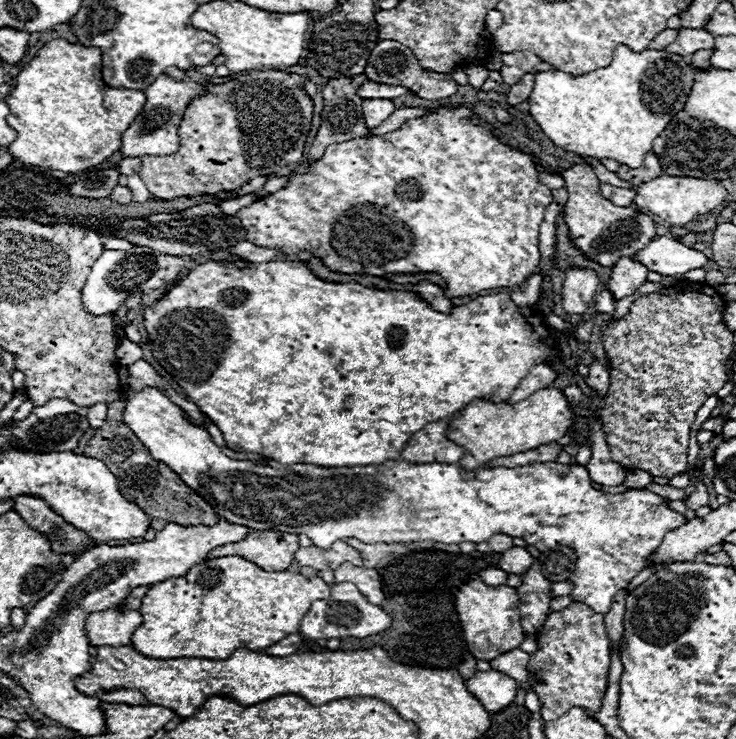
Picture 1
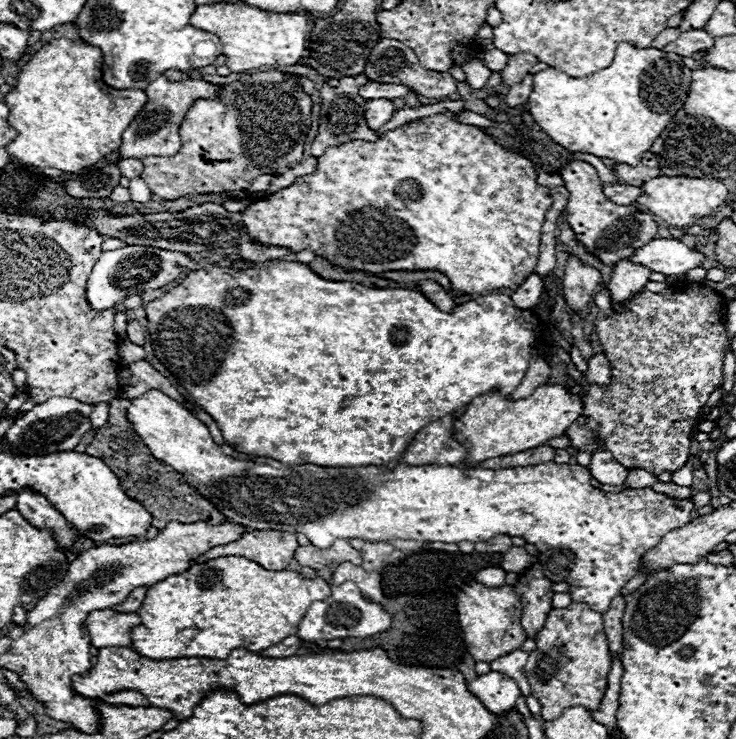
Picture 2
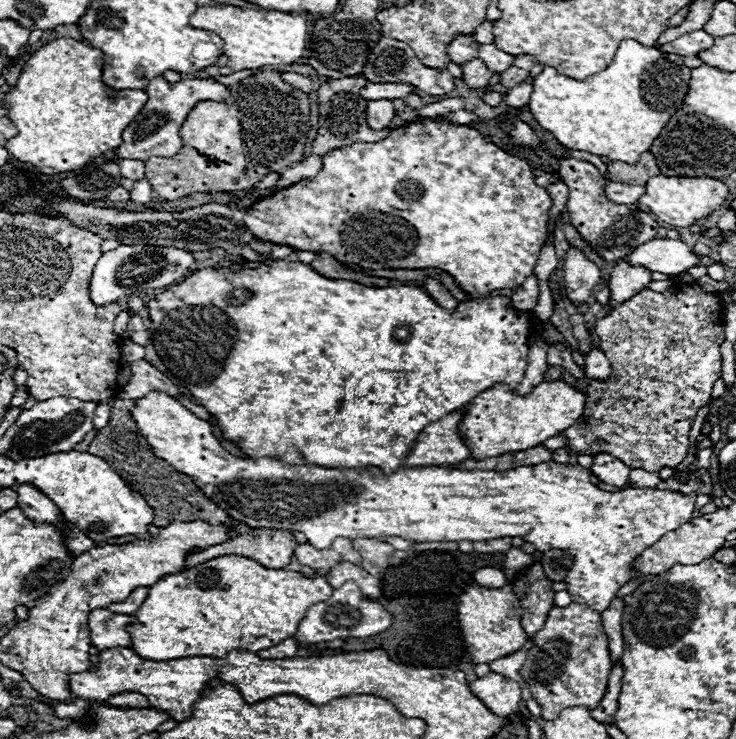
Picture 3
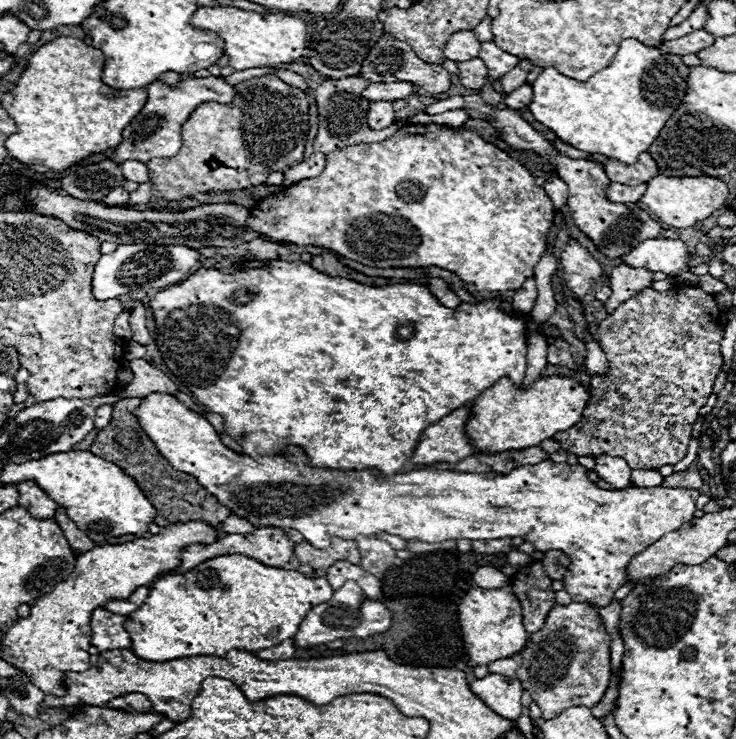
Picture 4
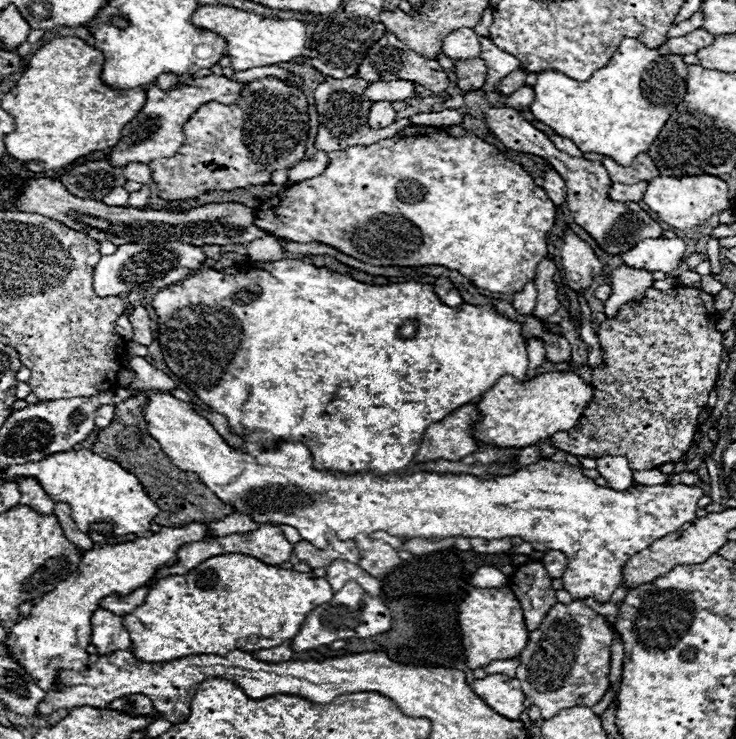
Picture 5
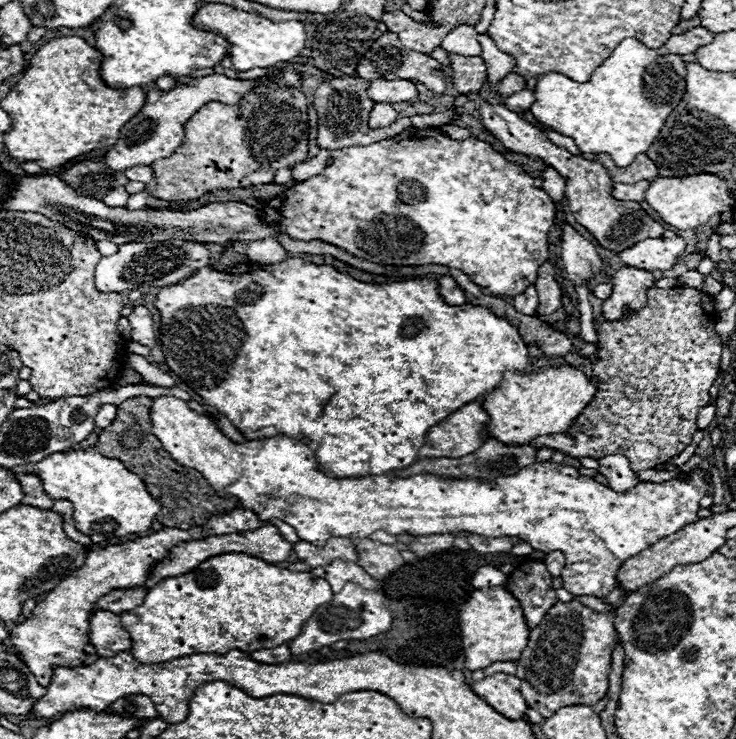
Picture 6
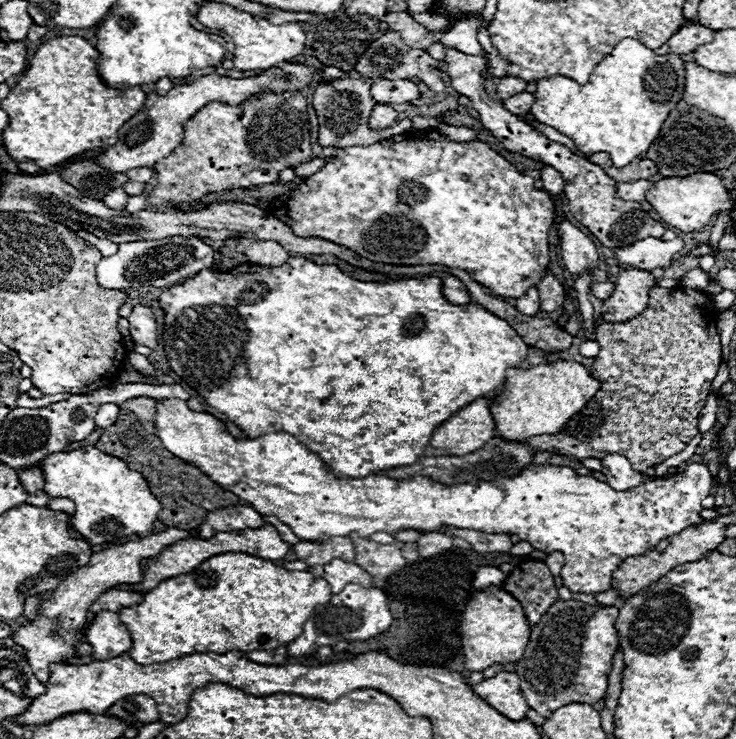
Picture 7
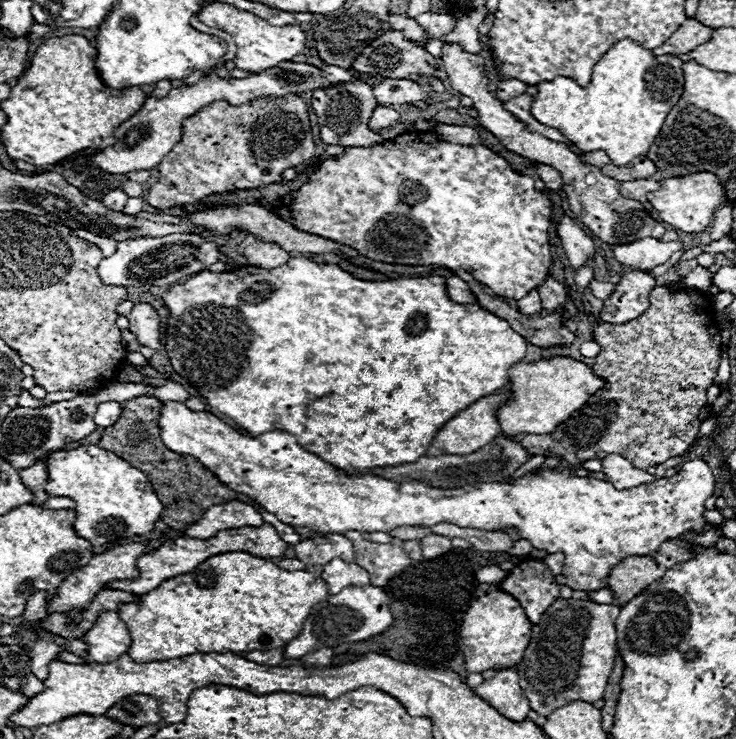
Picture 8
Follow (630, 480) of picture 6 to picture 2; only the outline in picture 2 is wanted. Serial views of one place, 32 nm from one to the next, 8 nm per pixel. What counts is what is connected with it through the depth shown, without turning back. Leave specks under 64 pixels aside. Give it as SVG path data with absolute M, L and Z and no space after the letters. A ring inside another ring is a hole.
M596 450L592 454L592 462L588 470L598 482L610 484L610 486L624 486L630 472L626 466L616 462L608 450Z

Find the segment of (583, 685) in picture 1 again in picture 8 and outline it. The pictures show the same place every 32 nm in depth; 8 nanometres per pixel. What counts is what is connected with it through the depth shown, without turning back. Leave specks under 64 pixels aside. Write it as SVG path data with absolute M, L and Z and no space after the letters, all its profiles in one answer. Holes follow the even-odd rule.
M556 598L544 618L532 626L532 638L516 672L526 692L530 708L540 716L550 716L556 708L572 700L596 702L604 696L616 660L616 604L596 604L588 600Z

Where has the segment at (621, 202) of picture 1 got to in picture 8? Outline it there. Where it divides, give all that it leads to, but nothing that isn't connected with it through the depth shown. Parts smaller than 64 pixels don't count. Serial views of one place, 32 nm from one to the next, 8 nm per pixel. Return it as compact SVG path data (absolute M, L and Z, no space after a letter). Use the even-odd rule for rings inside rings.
M638 178L638 180L628 180L628 182L620 182L620 194L624 198L634 198L638 202L646 202L650 192L660 190L660 180L656 178Z

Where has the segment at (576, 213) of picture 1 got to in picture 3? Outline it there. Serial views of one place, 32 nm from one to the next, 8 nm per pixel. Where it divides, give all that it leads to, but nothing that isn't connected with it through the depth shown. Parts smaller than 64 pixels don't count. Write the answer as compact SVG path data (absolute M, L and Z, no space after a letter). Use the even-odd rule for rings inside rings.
M560 158L558 162L560 162L558 176L570 190L568 204L566 204L570 212L570 222L582 234L582 238L594 246L594 250L602 258L606 258L608 262L612 262L614 258L616 260L624 258L640 244L656 238L660 226L650 218L650 214L638 210L634 204L616 206L614 202L606 198L604 186L608 180L600 174L600 170L594 164L584 162L584 160L574 160L574 158Z

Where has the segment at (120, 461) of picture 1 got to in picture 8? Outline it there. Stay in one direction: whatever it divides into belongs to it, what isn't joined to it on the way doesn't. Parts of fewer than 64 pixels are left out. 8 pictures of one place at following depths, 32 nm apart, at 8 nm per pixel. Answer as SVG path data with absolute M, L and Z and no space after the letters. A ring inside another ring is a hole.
M138 396L126 400L122 416L118 418L116 424L104 430L104 436L100 438L98 446L116 452L120 458L126 458L132 466L144 470L156 494L164 502L162 520L174 530L184 532L188 524L196 522L210 506L234 500L236 494L230 488L226 488L210 470L204 470L204 466L200 466L196 458L182 458L180 454L172 454L172 450L168 450L162 444L160 426L158 426L160 410L162 410L162 402L156 398Z

